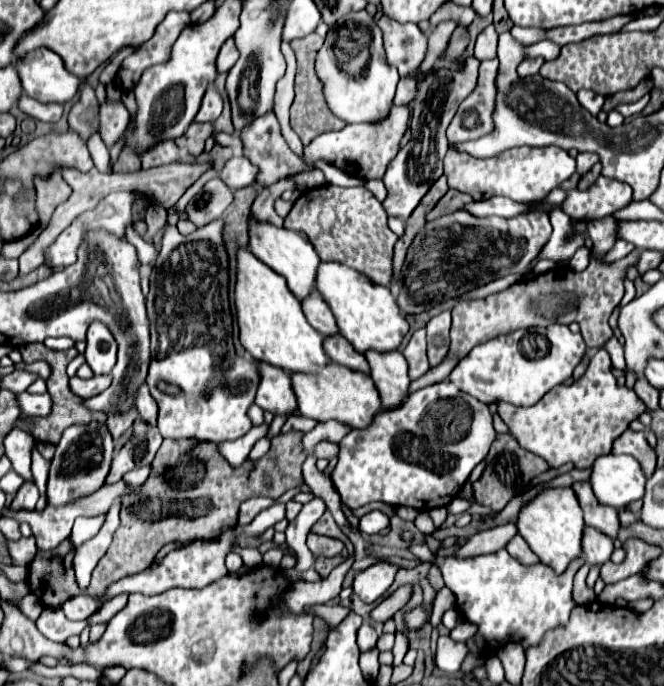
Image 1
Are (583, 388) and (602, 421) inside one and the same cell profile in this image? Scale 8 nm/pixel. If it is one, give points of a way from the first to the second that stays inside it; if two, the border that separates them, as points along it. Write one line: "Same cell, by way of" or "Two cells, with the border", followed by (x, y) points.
Same cell, by way of (580, 399)

